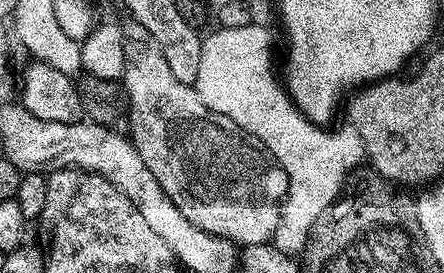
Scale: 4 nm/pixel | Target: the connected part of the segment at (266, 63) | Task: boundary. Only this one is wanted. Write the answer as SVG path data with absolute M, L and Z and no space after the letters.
M250 23L233 28L217 27L215 31L200 41L202 58L194 85L196 98L254 134L264 143L267 155L280 163L288 179L288 196L286 192L274 245L284 253L299 254L304 251L310 226L314 226L318 214L341 195L344 179L360 163L365 163L364 143L358 130L350 126L328 132L332 130L312 123L296 111L277 73L276 76L272 73L272 36L267 27Z

